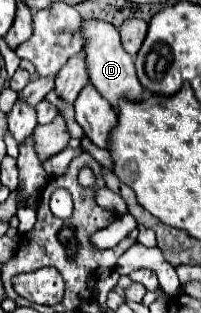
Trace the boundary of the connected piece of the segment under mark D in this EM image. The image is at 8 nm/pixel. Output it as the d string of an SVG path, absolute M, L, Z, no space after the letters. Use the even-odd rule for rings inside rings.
M83 20L81 34L83 34L83 54L85 54L85 62L87 62L87 72L89 72L91 84L101 92L101 96L107 98L113 108L117 106L119 98L141 100L143 86L139 84L139 80L135 76L133 56L127 54L119 42L117 28L105 20Z

